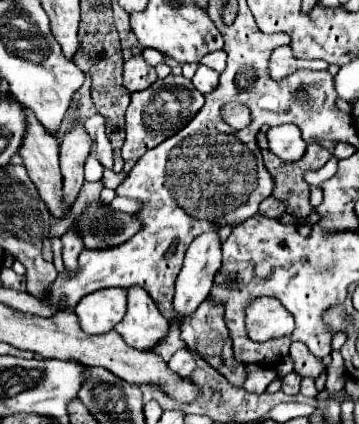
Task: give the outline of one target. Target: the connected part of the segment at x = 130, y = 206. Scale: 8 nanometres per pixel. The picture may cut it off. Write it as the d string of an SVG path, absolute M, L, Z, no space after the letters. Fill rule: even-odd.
M116 197L116 199L110 203L110 207L112 207L114 211L122 211L122 213L136 213L136 211L140 209L138 201L132 201L132 199L126 199L126 197Z

